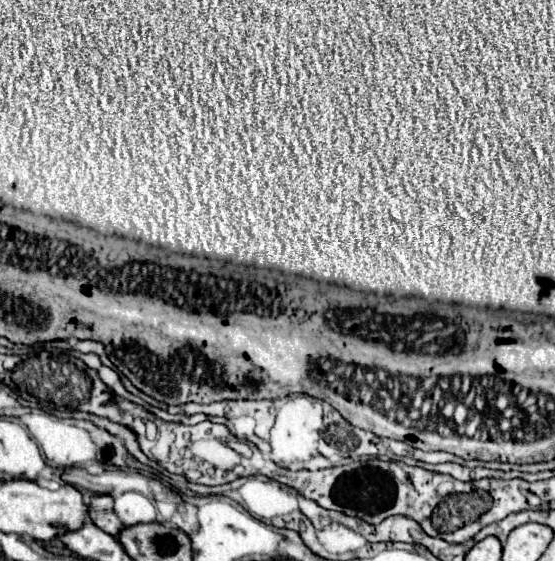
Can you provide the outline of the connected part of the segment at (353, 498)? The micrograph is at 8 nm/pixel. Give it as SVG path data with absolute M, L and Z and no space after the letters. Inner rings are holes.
M259 458L257 468L253 470L255 470L253 474L267 474L267 476L271 474L273 480L295 486L305 498L315 500L319 506L327 510L339 510L347 516L361 518L373 526L383 522L389 516L413 518L429 536L437 536L435 528L431 526L431 514L437 508L437 504L453 492L465 492L471 488L471 482L459 482L453 476L435 474L425 468L407 466L403 462L401 464L381 462L377 458L371 458L369 462L351 462L339 468L327 468L327 470L317 470L317 472L309 472L309 470L293 472L293 470L279 468L275 462ZM293 482L301 482L301 484L293 484Z

